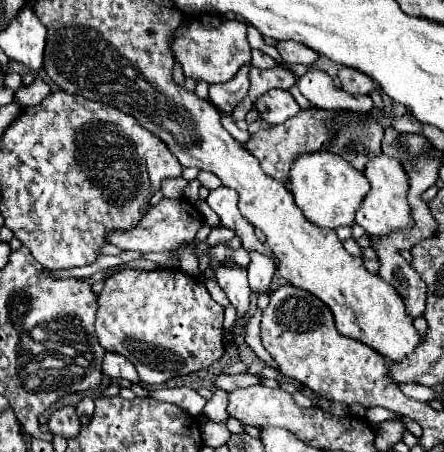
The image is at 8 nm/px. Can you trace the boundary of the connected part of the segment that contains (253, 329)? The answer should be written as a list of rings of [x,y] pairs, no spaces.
[[[257,308],[255,314],[249,318],[244,325],[245,339],[248,345],[255,351],[255,354],[265,361],[269,367],[278,369],[277,364],[272,359],[271,355],[264,349],[260,341],[260,321],[262,317],[262,311]]]

